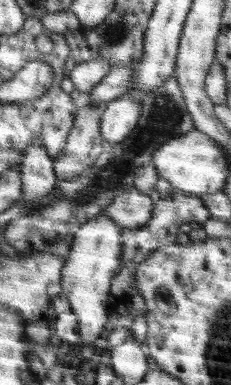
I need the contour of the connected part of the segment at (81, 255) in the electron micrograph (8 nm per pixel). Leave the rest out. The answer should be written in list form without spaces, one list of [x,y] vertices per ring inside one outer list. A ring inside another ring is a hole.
[[[101,212],[75,232],[68,258],[61,268],[60,299],[68,303],[69,310],[78,318],[78,333],[84,344],[92,344],[108,322],[110,280],[114,280],[122,268],[123,230],[106,212]]]

